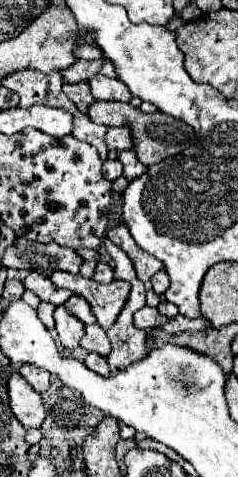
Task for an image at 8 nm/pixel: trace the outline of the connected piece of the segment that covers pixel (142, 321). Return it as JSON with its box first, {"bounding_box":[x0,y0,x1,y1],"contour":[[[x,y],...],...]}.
{"bounding_box":[135,305,169,329],"contour":[[[145,305],[143,309],[139,309],[135,313],[135,325],[139,329],[153,329],[153,327],[159,327],[159,325],[165,325],[169,319],[165,319],[165,315],[161,315],[155,307],[149,307]]]}

